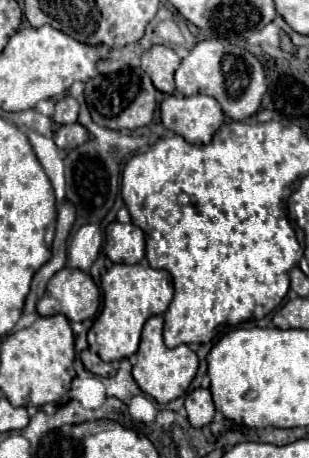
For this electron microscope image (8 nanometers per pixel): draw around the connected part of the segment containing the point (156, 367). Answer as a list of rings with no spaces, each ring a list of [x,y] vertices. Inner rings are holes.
[[[152,316],[146,320],[144,330],[142,330],[140,348],[136,352],[136,364],[132,368],[132,376],[144,394],[152,396],[160,404],[166,404],[170,400],[176,400],[188,390],[198,370],[198,356],[186,344],[172,348],[172,350],[166,348],[162,340],[162,324],[164,324],[162,316]]]

